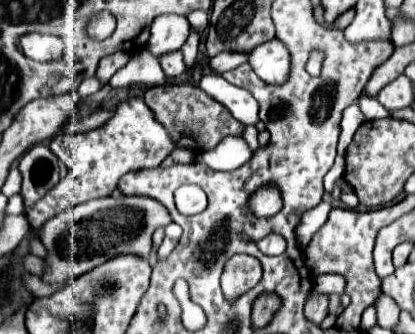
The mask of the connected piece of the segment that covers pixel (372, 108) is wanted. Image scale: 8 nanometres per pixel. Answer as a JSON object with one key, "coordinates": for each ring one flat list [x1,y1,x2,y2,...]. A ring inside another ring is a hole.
{"coordinates":[[365,94,359,96,359,106,361,106,361,112,365,114,367,120,379,120,379,118,389,118,391,116,391,112,387,108,383,108,377,100,367,98]]}

